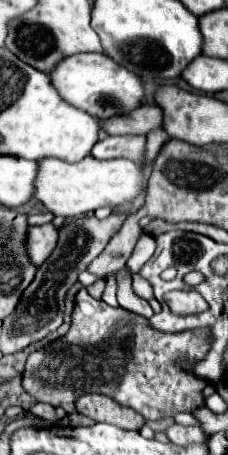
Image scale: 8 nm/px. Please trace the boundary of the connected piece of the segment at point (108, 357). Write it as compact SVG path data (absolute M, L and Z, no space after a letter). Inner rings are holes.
M81 287L75 295L69 331L29 355L21 385L33 399L61 405L67 413L75 411L75 401L83 393L101 393L135 409L145 419L173 417L177 411L191 413L201 407L207 381L185 371L181 363L201 361L209 349L211 329L163 333L153 329L145 317L109 307Z

